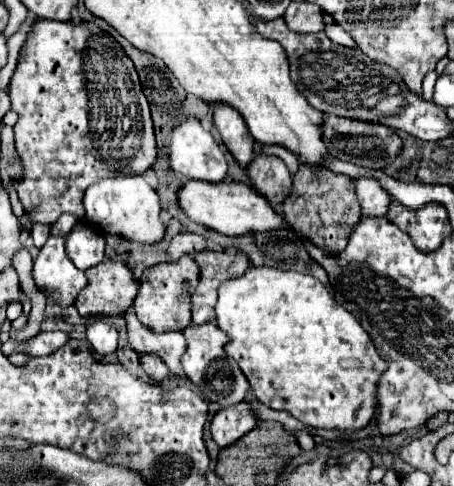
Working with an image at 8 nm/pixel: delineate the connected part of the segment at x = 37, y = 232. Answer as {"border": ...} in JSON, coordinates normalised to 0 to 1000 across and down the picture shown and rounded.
{"border":[[[75,461],[68,471],[68,484],[75,504],[84,510],[93,510],[112,484],[112,463]]]}

